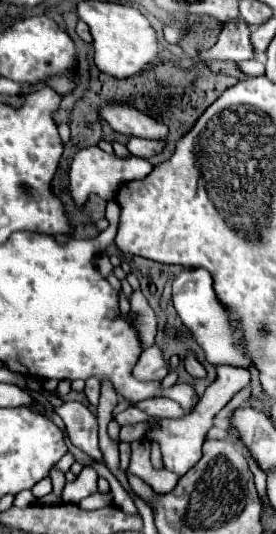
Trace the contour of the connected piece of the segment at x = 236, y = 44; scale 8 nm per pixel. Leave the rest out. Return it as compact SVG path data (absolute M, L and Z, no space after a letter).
M241 17L227 23L221 31L219 41L211 49L201 51L199 55L201 61L220 60L233 61L233 63L241 63L241 61L257 57L257 53L253 49L253 43L251 43L249 27Z

